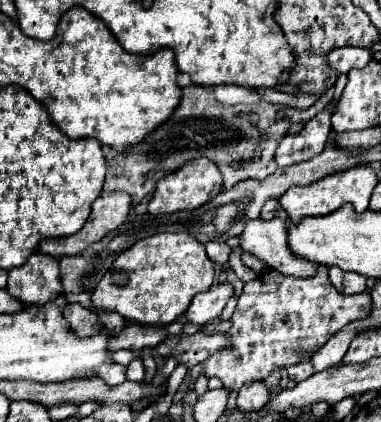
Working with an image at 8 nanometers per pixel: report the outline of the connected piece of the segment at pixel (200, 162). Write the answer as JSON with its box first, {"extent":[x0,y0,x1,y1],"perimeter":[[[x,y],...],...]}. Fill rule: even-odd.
{"extent":[149,158,223,216],"perimeter":[[[197,158],[189,162],[189,166],[183,166],[175,174],[165,176],[163,182],[157,184],[157,190],[149,202],[149,214],[161,216],[161,214],[175,214],[179,210],[197,210],[209,200],[213,200],[221,190],[223,190],[223,176],[219,168],[207,158]]]}

